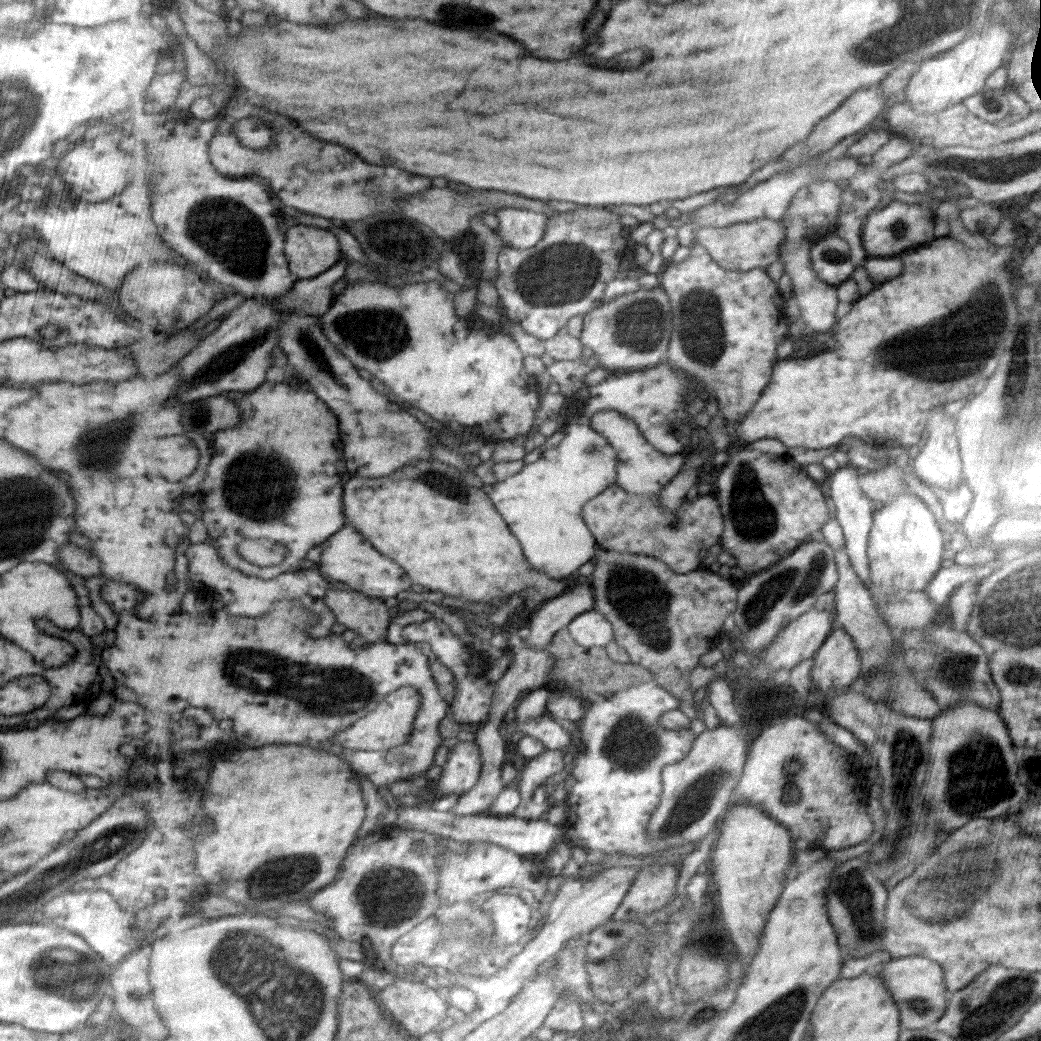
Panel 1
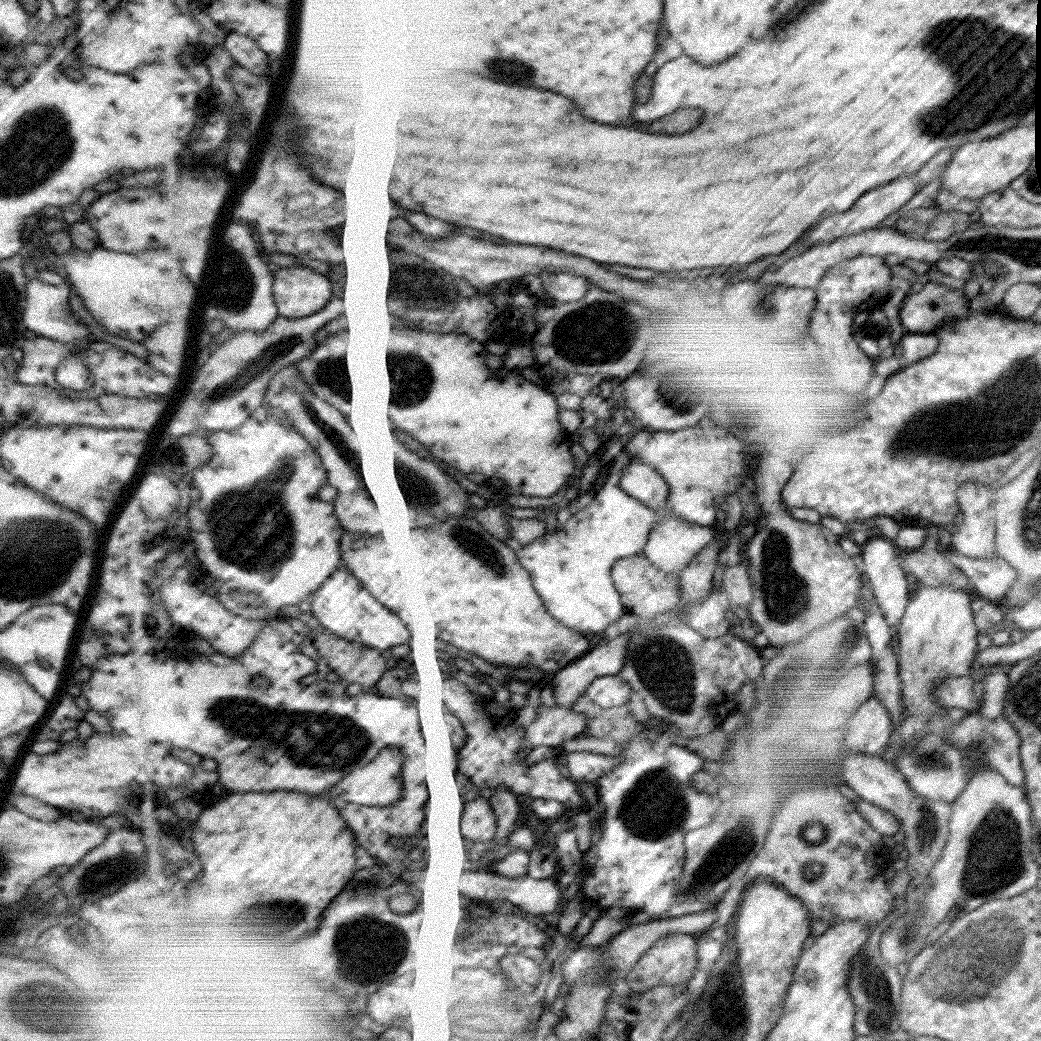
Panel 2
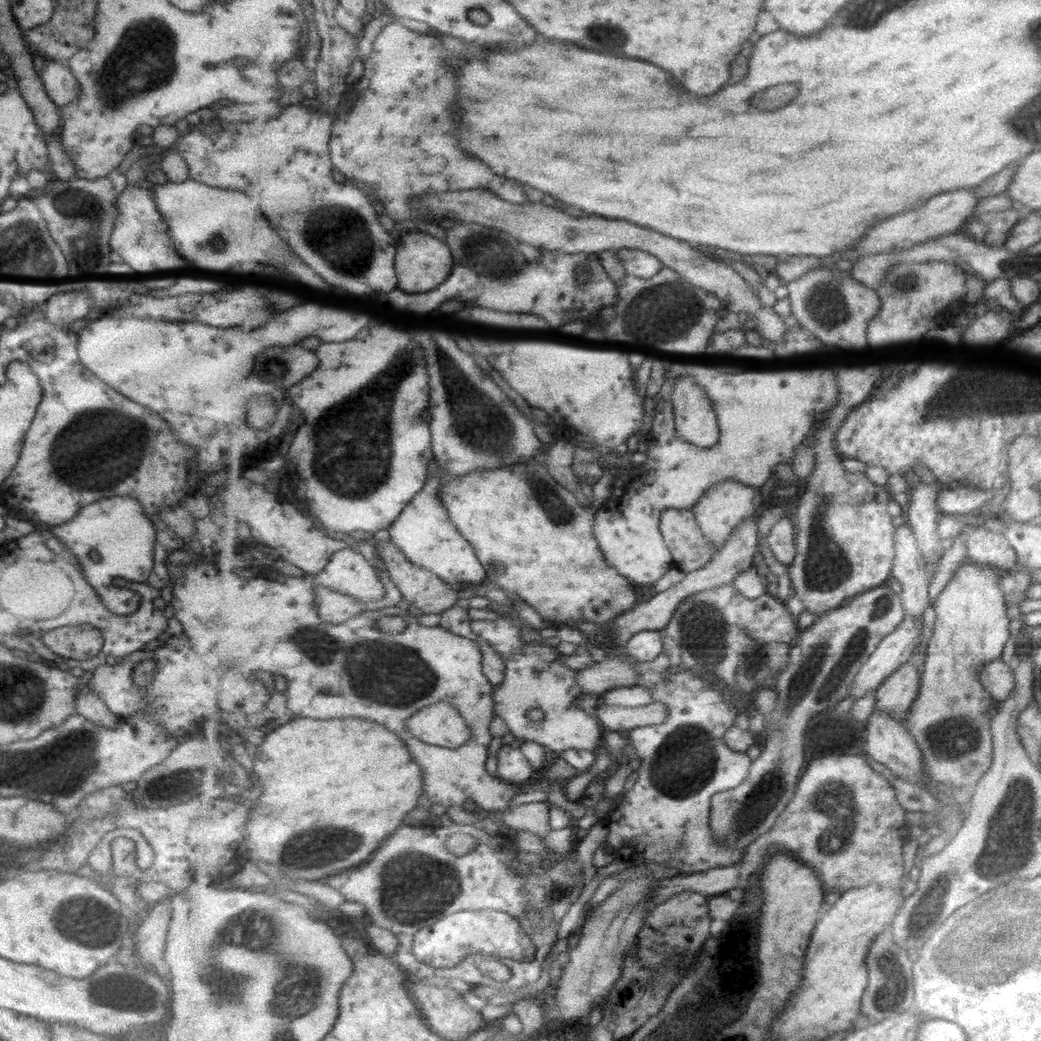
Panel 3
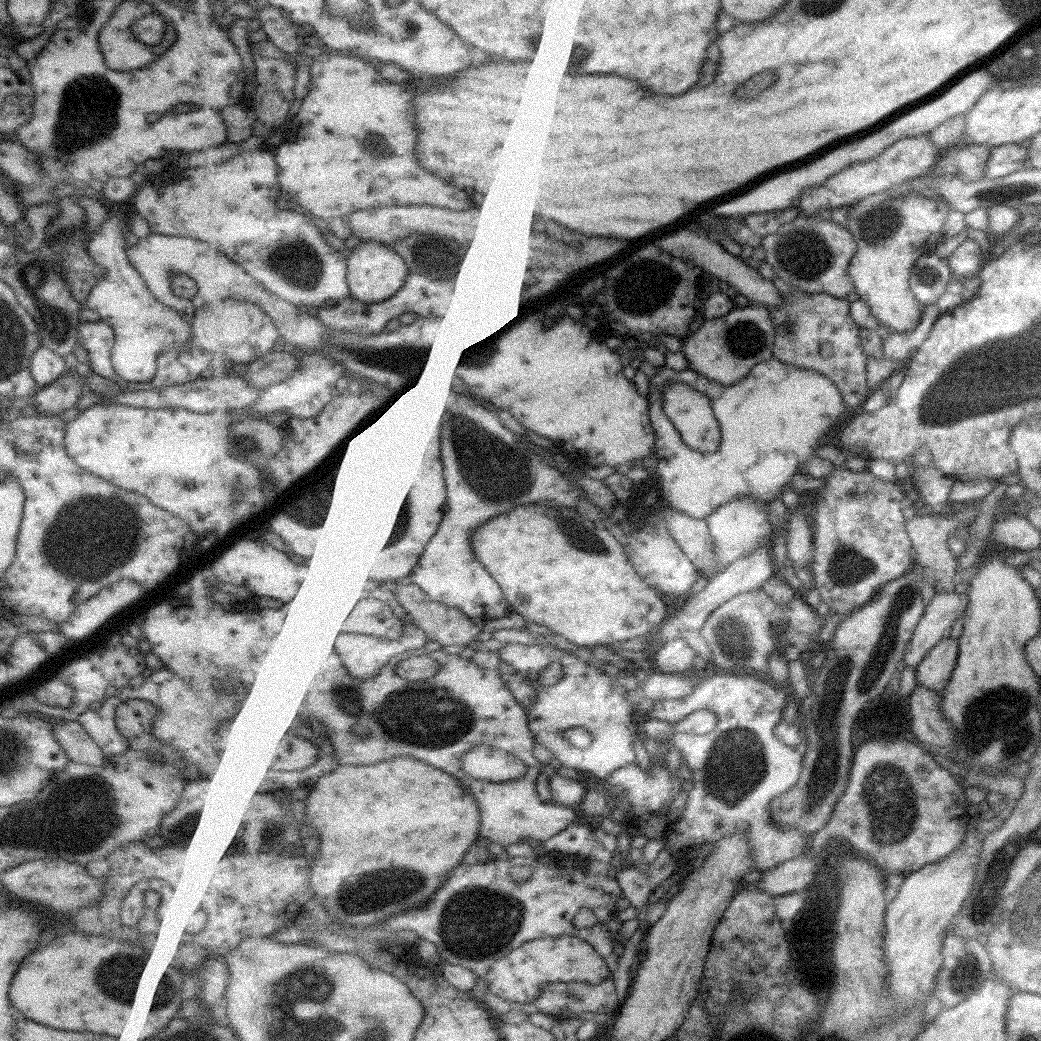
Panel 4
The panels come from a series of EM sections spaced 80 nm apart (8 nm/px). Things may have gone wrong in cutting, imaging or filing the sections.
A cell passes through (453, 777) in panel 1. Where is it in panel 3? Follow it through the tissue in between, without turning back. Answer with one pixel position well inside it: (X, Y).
(512, 766)

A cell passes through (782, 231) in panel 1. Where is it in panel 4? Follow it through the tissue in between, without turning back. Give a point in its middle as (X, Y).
(814, 256)

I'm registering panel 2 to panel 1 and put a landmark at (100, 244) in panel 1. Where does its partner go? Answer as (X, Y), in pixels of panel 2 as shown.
(127, 293)

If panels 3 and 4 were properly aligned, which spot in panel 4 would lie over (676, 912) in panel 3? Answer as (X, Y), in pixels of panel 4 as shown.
(741, 919)

